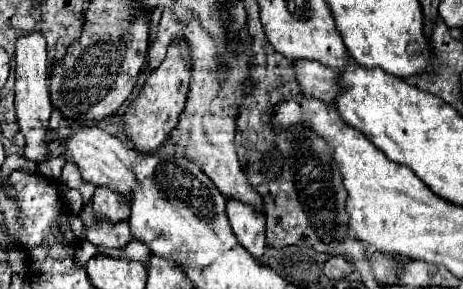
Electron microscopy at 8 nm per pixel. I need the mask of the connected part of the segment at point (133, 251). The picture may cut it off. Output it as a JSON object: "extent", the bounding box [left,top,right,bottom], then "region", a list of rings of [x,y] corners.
{"extent":[98,242,150,262],"region":[[[130,242],[126,247],[122,249],[104,248],[102,246],[98,247],[98,251],[104,252],[108,256],[113,258],[124,258],[124,260],[140,260],[140,262],[148,262],[150,260],[150,250],[146,246],[142,246],[140,242]]]}

